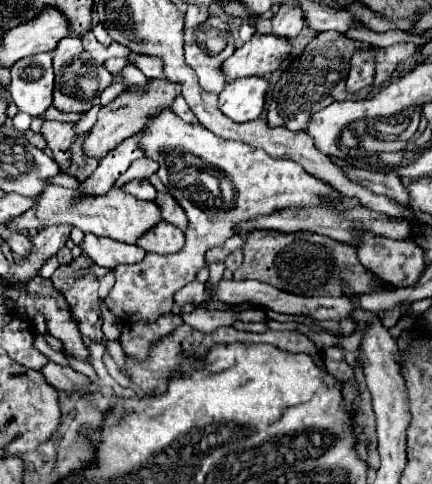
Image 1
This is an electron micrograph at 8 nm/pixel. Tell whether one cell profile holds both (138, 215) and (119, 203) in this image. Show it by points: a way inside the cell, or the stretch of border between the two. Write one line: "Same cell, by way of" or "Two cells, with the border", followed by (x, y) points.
Same cell, by way of (131, 207)

